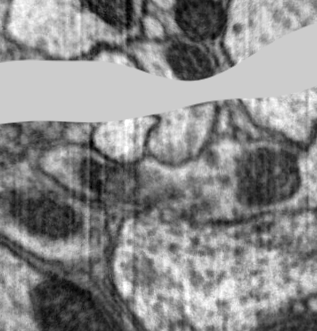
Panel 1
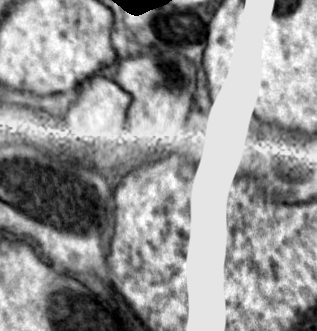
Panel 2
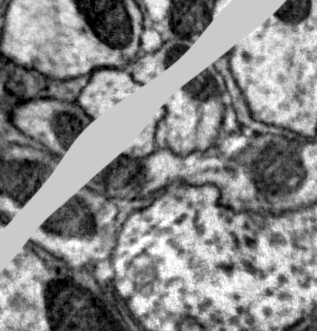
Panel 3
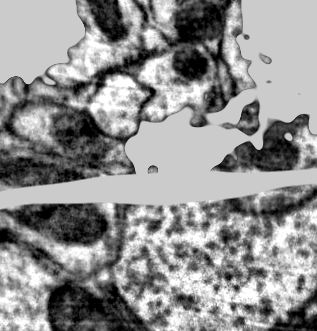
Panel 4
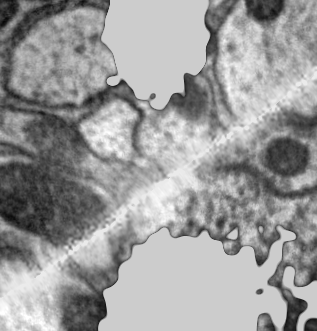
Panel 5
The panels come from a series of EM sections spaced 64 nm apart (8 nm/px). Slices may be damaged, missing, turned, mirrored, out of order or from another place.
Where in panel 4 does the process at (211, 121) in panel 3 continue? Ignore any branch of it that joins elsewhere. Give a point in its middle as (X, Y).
(183, 82)

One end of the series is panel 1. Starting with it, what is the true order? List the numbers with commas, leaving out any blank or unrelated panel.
1, 3, 4, 2, 5

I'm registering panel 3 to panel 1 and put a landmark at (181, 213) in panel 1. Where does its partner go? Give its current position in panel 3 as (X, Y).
(187, 201)

